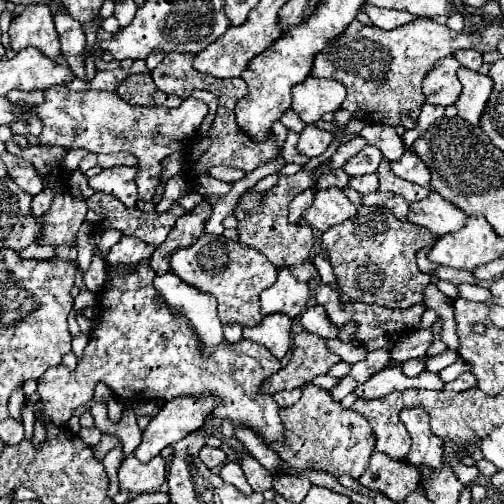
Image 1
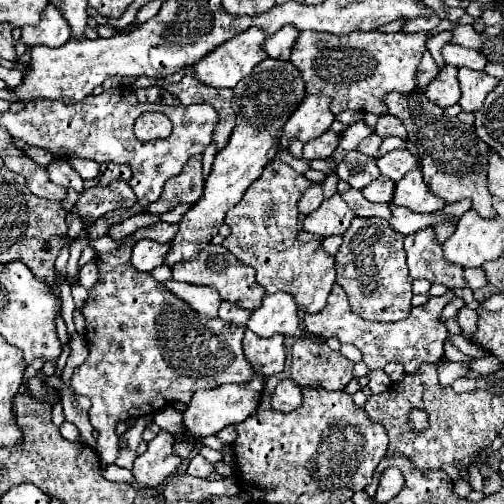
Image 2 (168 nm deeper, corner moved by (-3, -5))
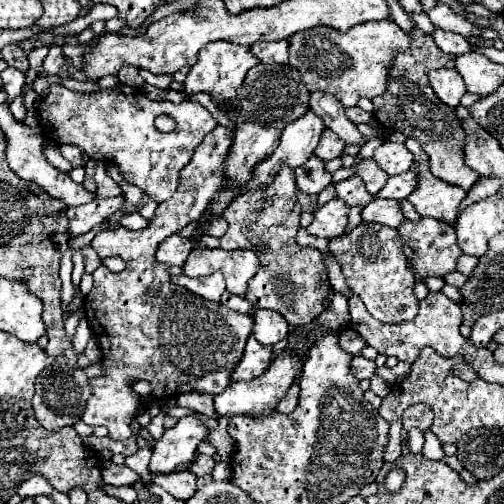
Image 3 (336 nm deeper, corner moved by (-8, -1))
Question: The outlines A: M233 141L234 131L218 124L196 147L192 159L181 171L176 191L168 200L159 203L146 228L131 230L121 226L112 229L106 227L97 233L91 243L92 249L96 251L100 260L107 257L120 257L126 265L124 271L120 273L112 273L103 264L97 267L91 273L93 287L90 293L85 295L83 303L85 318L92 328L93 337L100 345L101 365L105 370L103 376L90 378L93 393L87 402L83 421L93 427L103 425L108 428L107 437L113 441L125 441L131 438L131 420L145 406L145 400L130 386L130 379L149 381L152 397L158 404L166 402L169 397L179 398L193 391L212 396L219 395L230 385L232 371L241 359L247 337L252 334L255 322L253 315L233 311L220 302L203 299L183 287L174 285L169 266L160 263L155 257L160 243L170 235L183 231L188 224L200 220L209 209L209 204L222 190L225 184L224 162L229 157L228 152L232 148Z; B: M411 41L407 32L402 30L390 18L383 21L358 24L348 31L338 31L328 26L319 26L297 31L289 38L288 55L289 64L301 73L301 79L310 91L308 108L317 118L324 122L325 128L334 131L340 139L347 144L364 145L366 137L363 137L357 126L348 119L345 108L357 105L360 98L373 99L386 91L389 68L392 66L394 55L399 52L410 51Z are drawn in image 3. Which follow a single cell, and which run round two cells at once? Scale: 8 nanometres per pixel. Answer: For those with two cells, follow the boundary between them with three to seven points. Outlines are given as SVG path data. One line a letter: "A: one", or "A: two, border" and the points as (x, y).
A: one
B: two, border (311, 92), (317, 89), (327, 91), (345, 107)

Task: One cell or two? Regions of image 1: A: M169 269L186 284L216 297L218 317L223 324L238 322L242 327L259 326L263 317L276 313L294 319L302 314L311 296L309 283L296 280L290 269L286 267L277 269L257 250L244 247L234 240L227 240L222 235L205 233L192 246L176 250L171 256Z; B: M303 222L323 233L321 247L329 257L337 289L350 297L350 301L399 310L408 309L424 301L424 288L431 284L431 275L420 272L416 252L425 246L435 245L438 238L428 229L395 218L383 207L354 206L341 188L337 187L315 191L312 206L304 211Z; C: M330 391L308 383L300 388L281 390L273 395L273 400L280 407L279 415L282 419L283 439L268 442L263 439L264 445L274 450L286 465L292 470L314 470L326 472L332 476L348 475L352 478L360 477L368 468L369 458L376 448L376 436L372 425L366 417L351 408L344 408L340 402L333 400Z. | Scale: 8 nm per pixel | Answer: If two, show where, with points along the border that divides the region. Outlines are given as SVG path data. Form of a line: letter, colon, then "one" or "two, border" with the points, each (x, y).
A: two, border (279, 269), (274, 283), (267, 287), (258, 297), (259, 311), (263, 316)
B: two, border (357, 207), (353, 216), (339, 224), (333, 225), (323, 233)
C: two, border (301, 389), (299, 398), (293, 404), (280, 408)

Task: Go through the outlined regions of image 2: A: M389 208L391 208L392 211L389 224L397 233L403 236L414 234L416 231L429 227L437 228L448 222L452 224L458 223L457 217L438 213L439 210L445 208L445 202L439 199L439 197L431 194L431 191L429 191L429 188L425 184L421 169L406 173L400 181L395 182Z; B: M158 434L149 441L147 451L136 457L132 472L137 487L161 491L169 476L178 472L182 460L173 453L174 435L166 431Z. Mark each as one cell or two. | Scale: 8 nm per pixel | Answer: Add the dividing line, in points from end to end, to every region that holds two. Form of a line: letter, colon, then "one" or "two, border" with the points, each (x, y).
A: two, border (391, 202), (396, 205), (406, 206), (417, 212), (437, 212)
B: one

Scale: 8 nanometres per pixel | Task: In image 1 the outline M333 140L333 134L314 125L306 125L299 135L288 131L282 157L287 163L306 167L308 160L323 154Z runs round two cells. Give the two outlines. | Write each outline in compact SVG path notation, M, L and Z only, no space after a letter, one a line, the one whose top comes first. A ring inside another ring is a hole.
M306 125L299 134L297 143L298 152L309 158L320 156L333 140L333 134L314 125Z
M288 131L286 140L284 141L282 157L287 163L290 163L290 164L295 163L302 167L306 167L306 164L308 164L309 162L308 160L310 160L310 158L298 152L298 149L297 149L298 140L299 140L298 134L292 131Z

